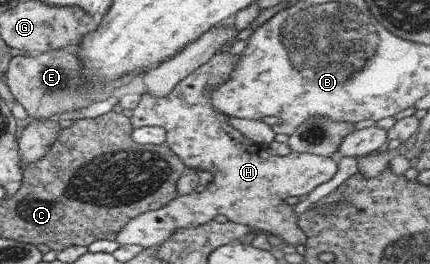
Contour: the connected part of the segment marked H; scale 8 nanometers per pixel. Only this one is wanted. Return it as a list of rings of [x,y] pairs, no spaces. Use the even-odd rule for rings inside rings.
[[[228,50],[221,51],[219,54],[214,53],[204,64],[178,81],[178,84],[168,92],[168,96],[152,97],[143,93],[139,97],[138,104],[132,109],[133,113],[129,118],[132,127],[134,129],[142,126],[163,128],[165,130],[164,144],[182,161],[186,169],[206,170],[212,175],[212,180],[201,192],[192,191],[182,196],[176,196],[159,209],[146,211],[131,218],[115,236],[115,241],[119,246],[153,247],[164,242],[174,230],[194,228],[212,220],[216,214],[222,214],[228,221],[246,225],[251,230],[264,230],[266,234],[280,237],[283,241],[294,246],[303,245],[306,242],[306,235],[297,225],[298,220],[294,214],[294,206],[285,204],[284,198],[295,196],[304,198],[315,186],[328,182],[337,169],[336,158],[297,153],[292,150],[286,158],[268,155],[250,139],[246,139],[238,130],[228,125],[229,116],[211,105],[210,91],[229,78],[233,66],[239,62],[239,55],[229,54]]]

